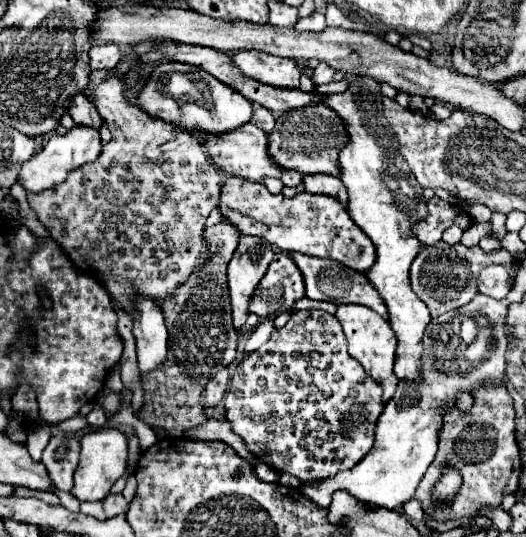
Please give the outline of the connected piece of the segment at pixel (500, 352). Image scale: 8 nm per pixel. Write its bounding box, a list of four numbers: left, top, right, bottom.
[302,294,508,510]

